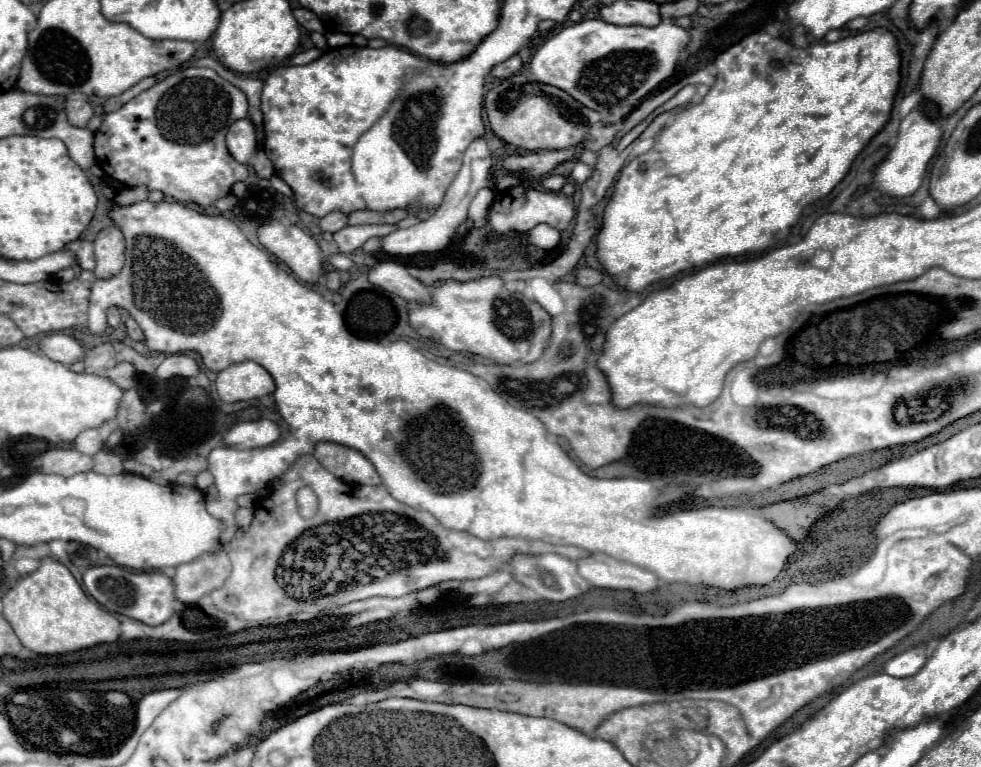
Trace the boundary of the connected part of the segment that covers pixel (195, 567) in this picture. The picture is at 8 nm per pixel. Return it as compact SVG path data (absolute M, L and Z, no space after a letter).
M224 550L204 554L196 562L176 568L176 598L184 604L196 604L202 596L220 588L230 576L230 560Z

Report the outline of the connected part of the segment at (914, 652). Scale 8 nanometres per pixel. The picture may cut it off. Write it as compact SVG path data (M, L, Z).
M916 646L902 654L896 654L892 660L888 660L884 666L884 672L890 676L896 676L896 678L908 678L924 666L926 658L928 658L928 650L922 646Z

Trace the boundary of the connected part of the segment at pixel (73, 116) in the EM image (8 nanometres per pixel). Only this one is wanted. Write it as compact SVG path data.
M64 100L64 110L68 114L68 122L78 128L86 128L88 120L94 116L92 106L86 100Z

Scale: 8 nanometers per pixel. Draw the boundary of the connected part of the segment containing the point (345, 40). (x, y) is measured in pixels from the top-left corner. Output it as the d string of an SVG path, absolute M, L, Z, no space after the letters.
M336 32L336 34L326 34L326 38L328 38L328 46L330 46L330 48L340 48L340 46L352 44L352 38L350 38L348 34L340 34L340 32Z

